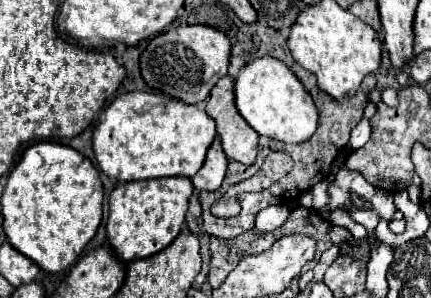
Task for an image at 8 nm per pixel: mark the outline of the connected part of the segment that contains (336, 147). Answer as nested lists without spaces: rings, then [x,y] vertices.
[[[295,68],[295,76],[297,76],[299,82],[305,86],[305,90],[311,94],[311,98],[313,98],[313,102],[315,102],[315,106],[317,106],[317,110],[319,110],[319,126],[317,126],[317,132],[313,134],[313,138],[309,138],[309,142],[303,142],[303,144],[299,144],[299,146],[297,146],[297,144],[275,142],[275,148],[273,148],[273,150],[281,148],[281,150],[285,150],[285,152],[293,158],[293,162],[295,162],[295,164],[293,164],[293,170],[291,170],[287,176],[283,176],[279,182],[275,182],[271,188],[267,188],[267,190],[251,192],[251,194],[239,194],[237,200],[239,200],[239,204],[241,204],[241,212],[239,212],[237,216],[233,216],[233,218],[217,218],[217,216],[213,216],[213,214],[209,212],[209,208],[211,208],[211,204],[213,204],[215,200],[213,200],[213,196],[205,196],[205,192],[201,192],[201,206],[203,206],[205,230],[213,230],[213,234],[219,236],[219,238],[233,238],[233,236],[237,236],[237,234],[247,232],[249,228],[253,228],[255,216],[257,216],[259,210],[263,210],[263,208],[267,208],[267,206],[271,206],[271,204],[287,204],[287,202],[291,202],[295,196],[299,196],[301,192],[313,188],[317,182],[329,178],[333,160],[335,160],[337,154],[343,150],[343,146],[347,146],[351,130],[353,130],[353,128],[357,126],[357,122],[363,118],[363,108],[365,108],[365,104],[367,104],[367,102],[365,102],[365,94],[367,94],[371,88],[375,88],[375,76],[373,76],[373,74],[367,74],[367,76],[363,78],[363,90],[361,90],[361,92],[363,92],[363,98],[353,96],[353,98],[337,100],[337,98],[325,94],[323,90],[319,90],[315,76],[309,74],[307,70]]]

